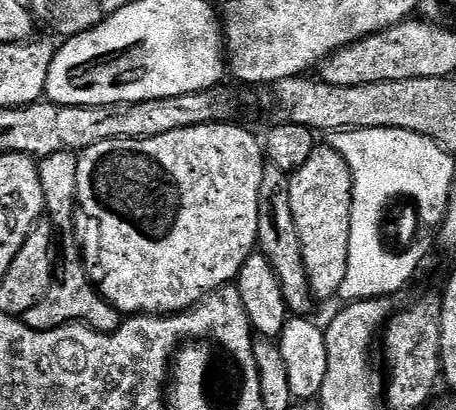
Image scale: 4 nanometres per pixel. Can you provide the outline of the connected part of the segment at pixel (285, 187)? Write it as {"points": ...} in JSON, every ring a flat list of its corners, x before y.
{"points":[[276,168,265,171,263,188,261,189,261,211,259,212,259,236,257,237,260,253,273,265,279,276,285,297,285,309,293,316,312,315,315,295,307,268,304,264,303,248,299,240,299,232,295,226,295,216,291,210,289,199,289,178]]}

